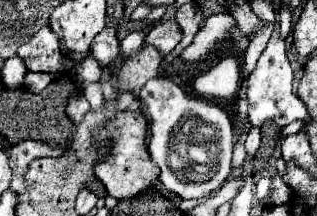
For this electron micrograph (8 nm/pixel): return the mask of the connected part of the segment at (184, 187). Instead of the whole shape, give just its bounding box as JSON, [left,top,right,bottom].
[138,78,234,198]

